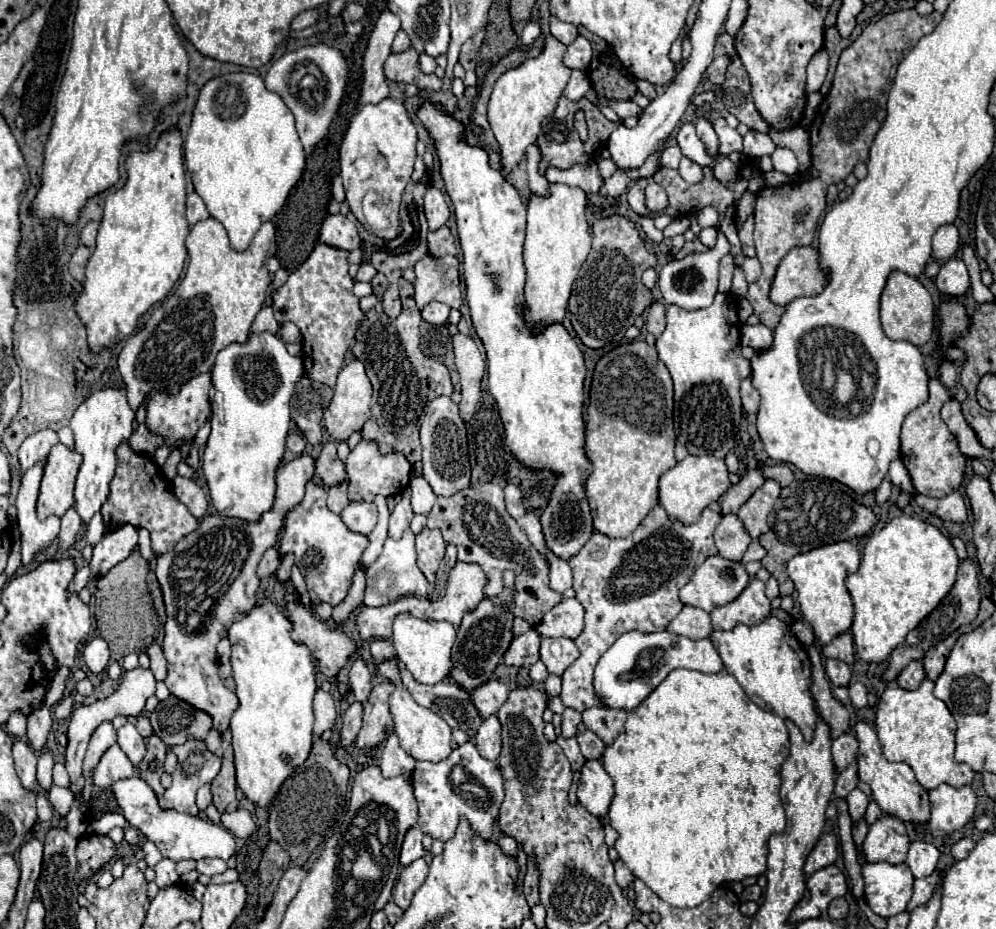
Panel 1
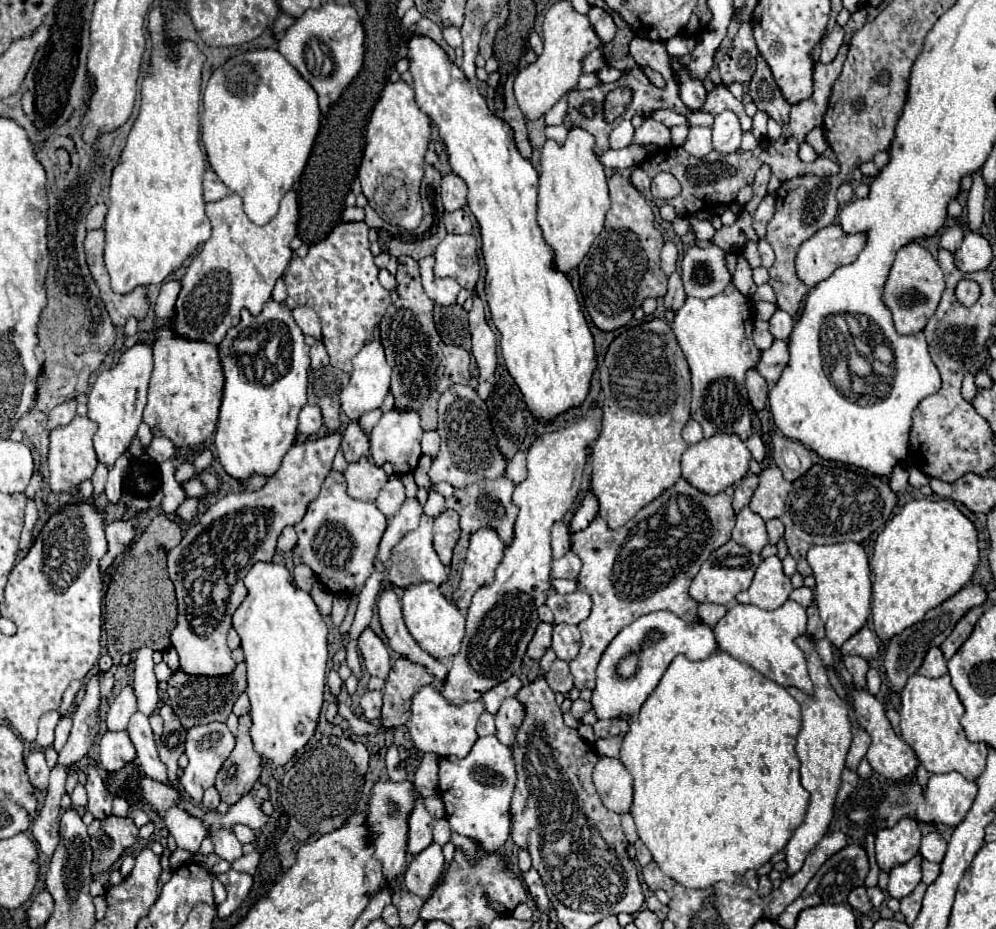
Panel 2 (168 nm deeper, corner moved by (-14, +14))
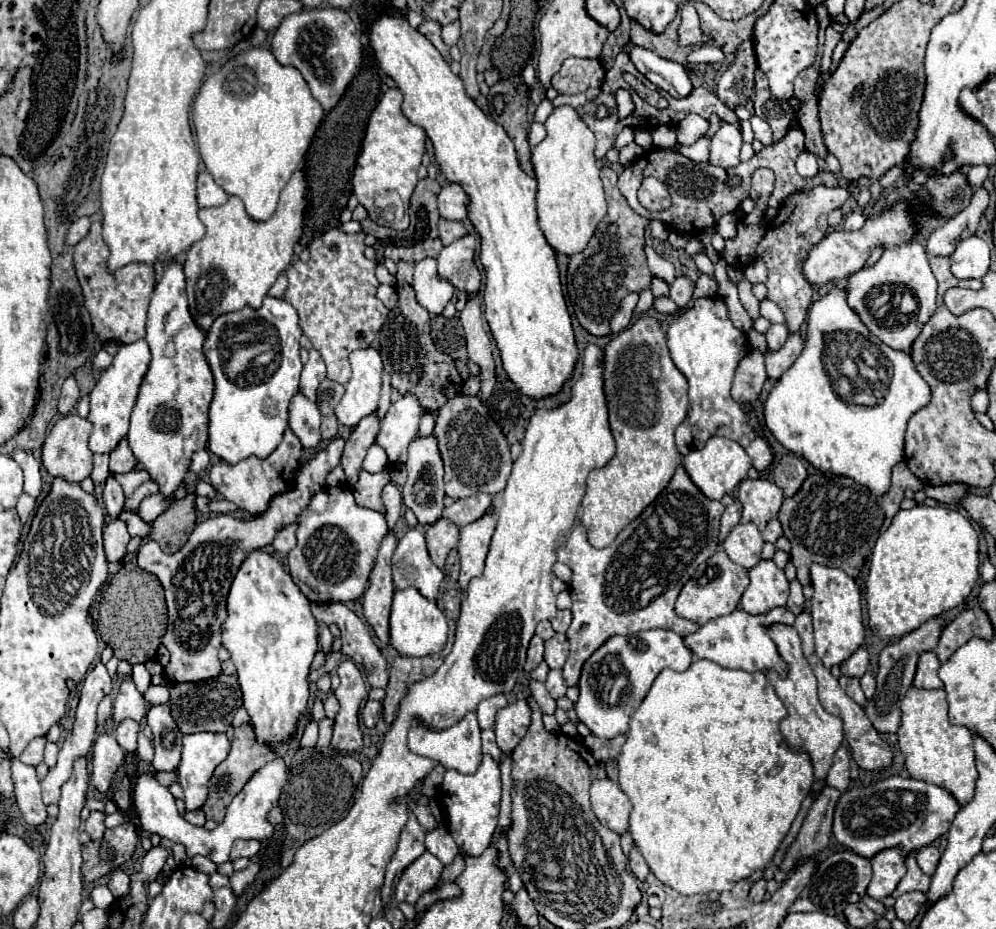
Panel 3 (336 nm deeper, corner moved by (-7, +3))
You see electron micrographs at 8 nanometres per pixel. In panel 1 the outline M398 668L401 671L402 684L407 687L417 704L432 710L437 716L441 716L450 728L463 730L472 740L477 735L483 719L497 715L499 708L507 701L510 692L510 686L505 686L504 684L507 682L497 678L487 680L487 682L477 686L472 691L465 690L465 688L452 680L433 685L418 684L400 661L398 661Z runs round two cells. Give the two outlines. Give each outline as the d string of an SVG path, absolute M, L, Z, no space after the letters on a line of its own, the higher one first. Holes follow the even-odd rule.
M400 661L398 668L402 684L417 704L441 716L450 728L463 730L470 739L474 739L483 719L471 701L470 691L452 680L433 685L418 684Z
M492 678L470 691L471 701L481 718L497 715L497 712L508 699L510 686L503 680Z

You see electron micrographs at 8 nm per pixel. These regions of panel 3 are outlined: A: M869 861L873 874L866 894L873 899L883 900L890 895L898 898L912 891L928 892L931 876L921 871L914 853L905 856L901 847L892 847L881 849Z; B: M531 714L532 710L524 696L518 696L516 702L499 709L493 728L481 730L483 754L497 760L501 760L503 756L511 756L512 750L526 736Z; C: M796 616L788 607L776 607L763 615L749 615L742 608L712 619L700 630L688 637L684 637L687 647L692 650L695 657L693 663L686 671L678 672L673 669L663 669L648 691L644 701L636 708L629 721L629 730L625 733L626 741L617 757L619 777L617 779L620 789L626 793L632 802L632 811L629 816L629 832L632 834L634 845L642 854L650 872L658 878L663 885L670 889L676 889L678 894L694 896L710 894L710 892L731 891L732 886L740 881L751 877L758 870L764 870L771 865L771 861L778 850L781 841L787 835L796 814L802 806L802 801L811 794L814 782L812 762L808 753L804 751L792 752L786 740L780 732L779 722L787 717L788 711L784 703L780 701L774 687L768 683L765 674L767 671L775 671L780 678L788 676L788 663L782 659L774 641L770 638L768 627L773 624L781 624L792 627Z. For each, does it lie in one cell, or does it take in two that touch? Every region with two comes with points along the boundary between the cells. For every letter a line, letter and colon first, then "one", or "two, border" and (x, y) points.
A: two, border (906, 856), (905, 873), (891, 892), (892, 894)
B: two, border (493, 728), (495, 745), (503, 755)
C: two, border (695, 660), (697, 658), (707, 658), (728, 668), (765, 673)

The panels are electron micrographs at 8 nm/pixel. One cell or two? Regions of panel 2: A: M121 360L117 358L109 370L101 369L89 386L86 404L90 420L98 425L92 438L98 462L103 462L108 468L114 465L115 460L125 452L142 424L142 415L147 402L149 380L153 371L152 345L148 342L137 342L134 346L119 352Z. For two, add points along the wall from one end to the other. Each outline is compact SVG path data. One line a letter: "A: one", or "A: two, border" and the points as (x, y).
A: one

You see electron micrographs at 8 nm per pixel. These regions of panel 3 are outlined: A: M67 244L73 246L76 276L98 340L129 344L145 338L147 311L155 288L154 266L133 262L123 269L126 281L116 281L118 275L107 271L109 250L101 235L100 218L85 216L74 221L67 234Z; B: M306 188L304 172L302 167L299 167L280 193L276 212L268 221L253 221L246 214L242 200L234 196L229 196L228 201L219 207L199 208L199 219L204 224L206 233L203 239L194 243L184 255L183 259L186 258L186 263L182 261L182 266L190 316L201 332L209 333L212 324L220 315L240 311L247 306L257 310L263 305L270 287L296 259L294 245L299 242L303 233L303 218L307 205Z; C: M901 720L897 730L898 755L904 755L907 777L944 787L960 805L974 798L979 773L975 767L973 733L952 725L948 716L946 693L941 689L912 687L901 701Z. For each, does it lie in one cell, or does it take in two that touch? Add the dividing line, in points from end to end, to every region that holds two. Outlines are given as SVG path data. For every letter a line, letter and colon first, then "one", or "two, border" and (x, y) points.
A: two, border (93, 219), (87, 234), (73, 246)
B: one
C: one

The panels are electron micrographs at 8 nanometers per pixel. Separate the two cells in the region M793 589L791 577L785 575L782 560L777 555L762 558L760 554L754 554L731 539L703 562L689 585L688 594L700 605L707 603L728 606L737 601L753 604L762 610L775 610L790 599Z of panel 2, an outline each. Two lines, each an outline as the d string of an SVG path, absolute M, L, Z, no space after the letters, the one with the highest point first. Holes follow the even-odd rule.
M731 539L723 544L723 546L717 548L703 562L701 569L693 577L689 585L688 594L700 605L707 603L728 606L735 601L735 597L737 597L739 592L749 588L755 576L755 571L761 562L762 556L760 554L754 554L754 552L747 550L747 548L740 546L740 544Z
M777 555L768 556L768 558L762 558L762 562L757 567L749 588L739 592L735 597L735 601L741 604L753 604L753 606L758 606L762 610L775 610L790 599L793 589L791 577L787 577L782 568L782 560L777 558Z

